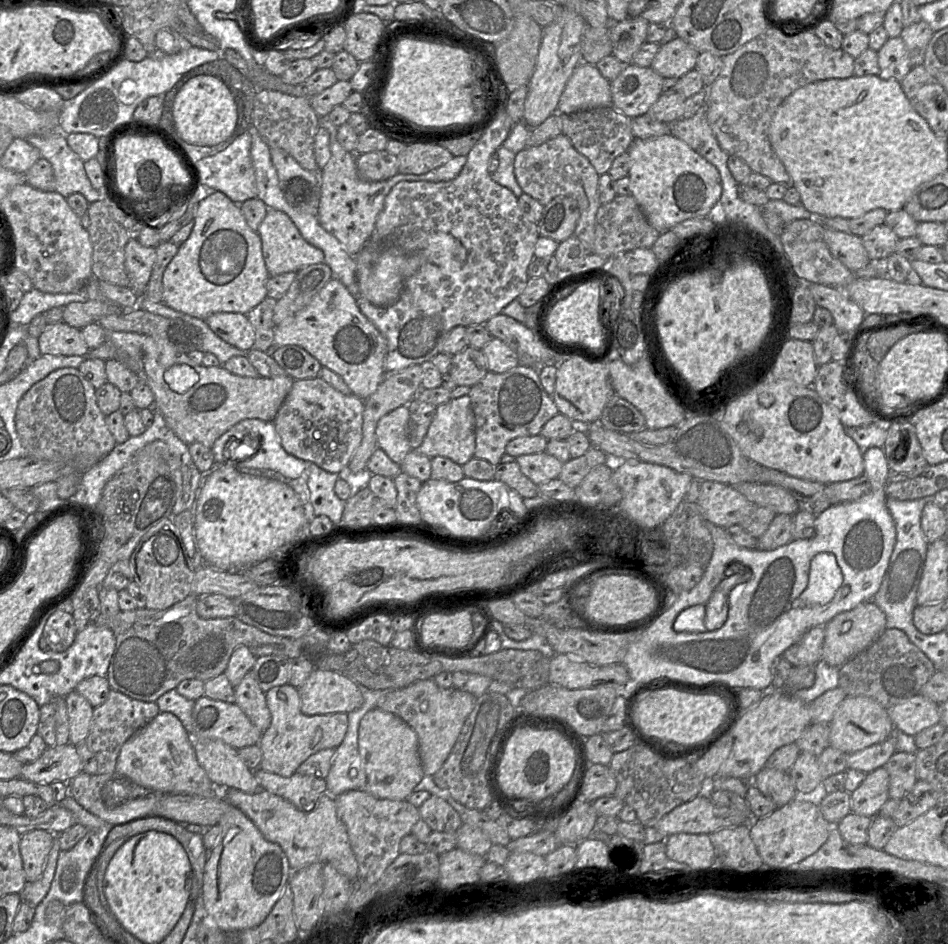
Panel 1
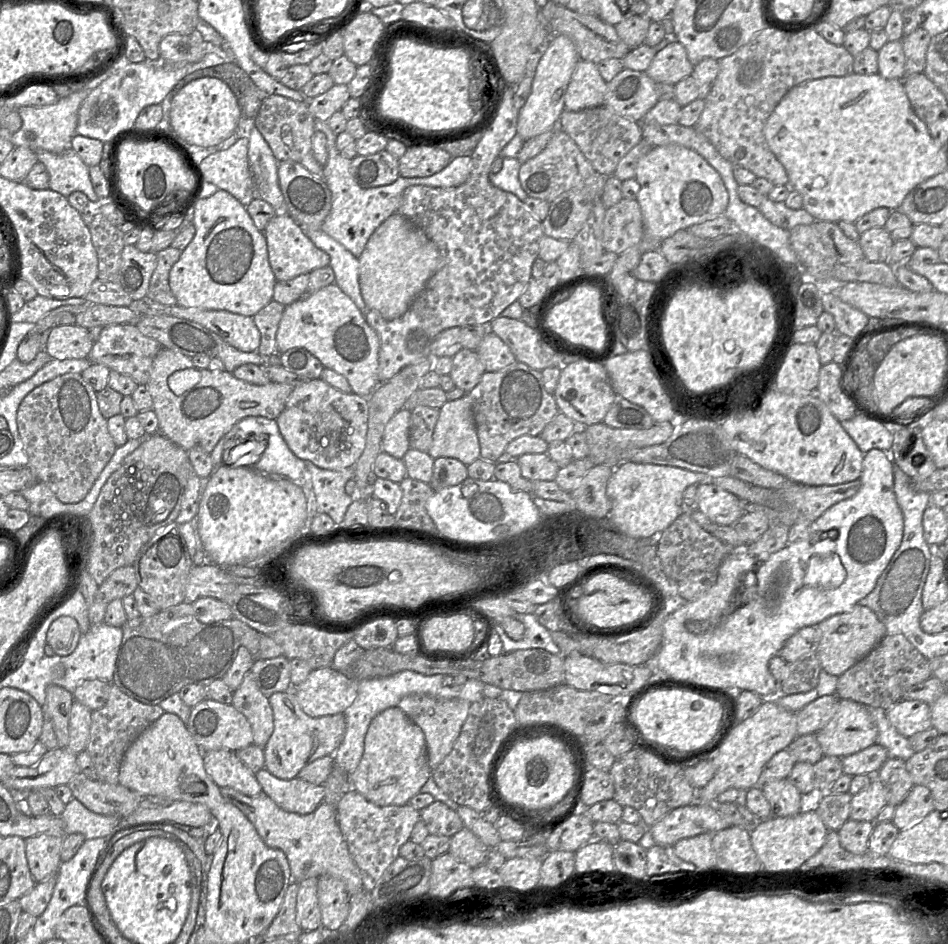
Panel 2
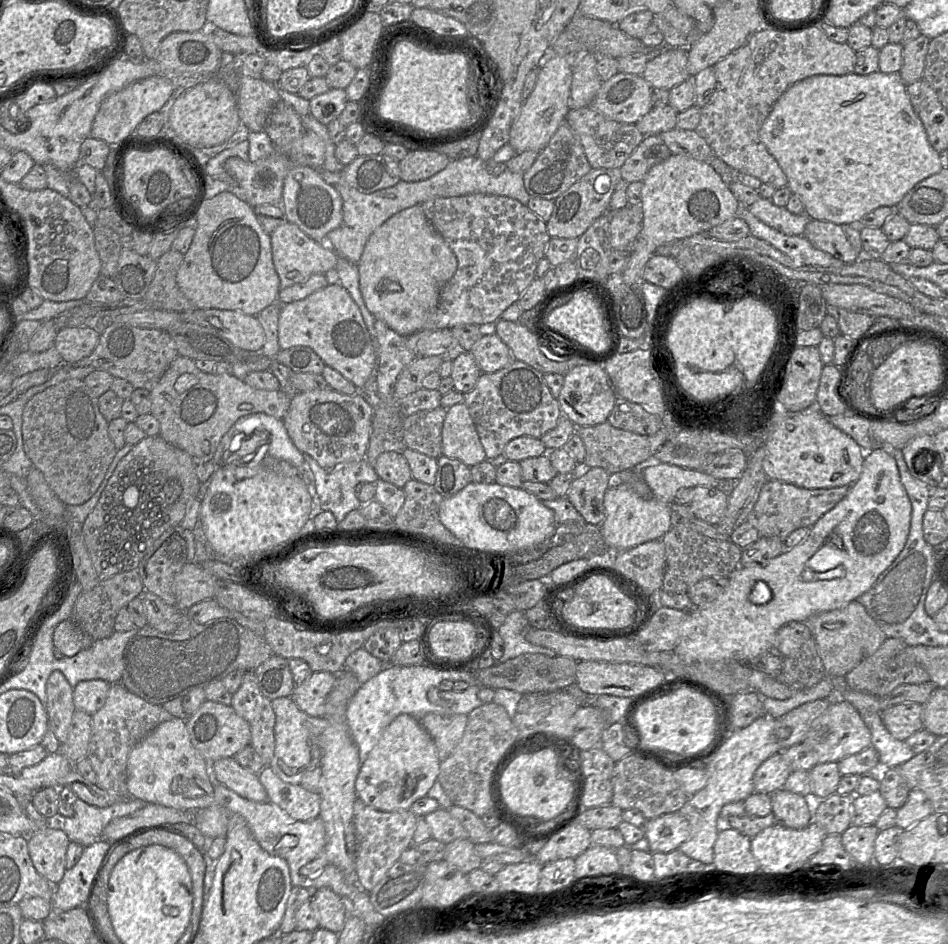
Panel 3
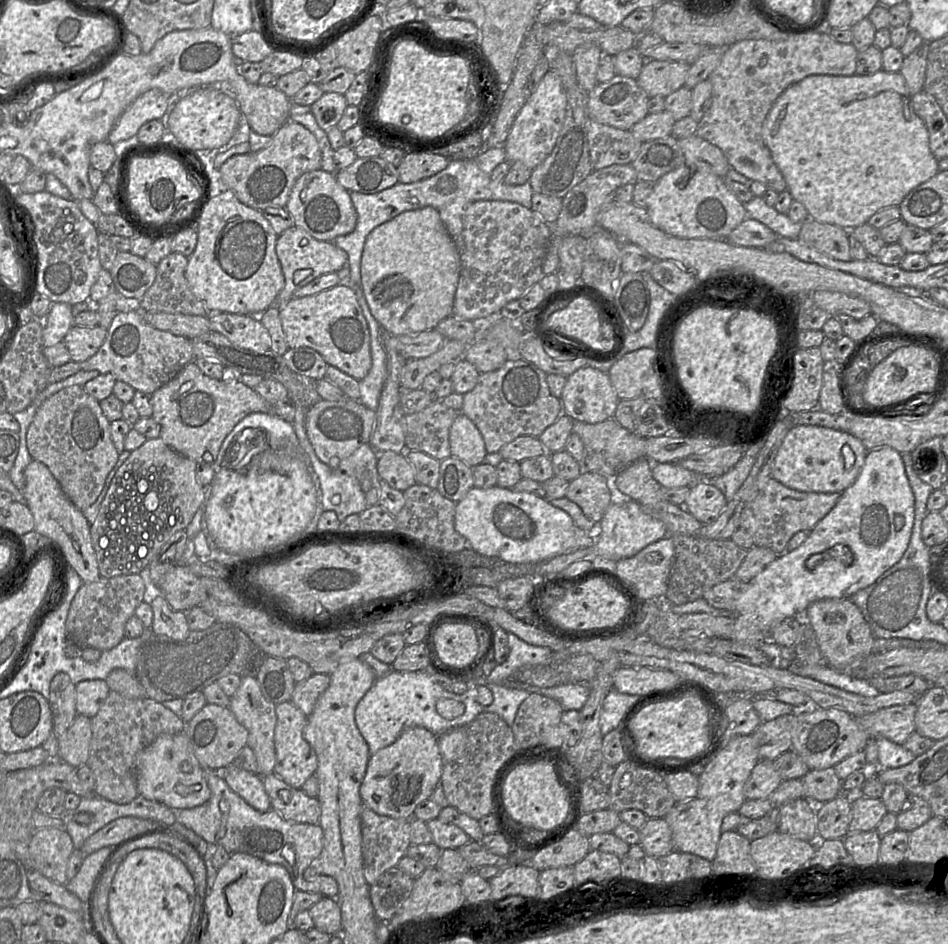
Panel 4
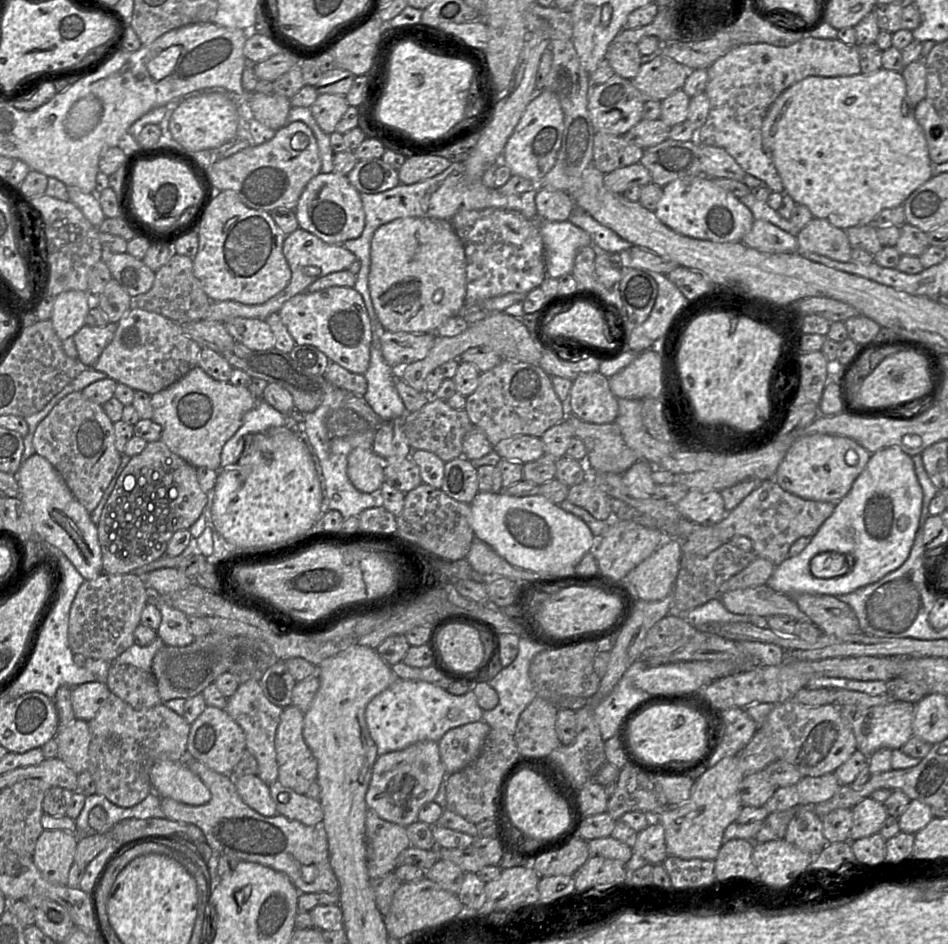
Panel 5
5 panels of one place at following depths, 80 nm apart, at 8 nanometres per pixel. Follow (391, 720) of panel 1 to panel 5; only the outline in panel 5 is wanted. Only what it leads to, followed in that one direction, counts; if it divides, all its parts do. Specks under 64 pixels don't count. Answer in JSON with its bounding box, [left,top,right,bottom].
[365,741,447,827]

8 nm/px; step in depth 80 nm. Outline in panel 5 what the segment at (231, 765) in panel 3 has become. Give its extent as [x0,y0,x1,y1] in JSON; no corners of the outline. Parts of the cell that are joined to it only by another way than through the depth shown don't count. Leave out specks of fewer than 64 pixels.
[233,775,278,817]

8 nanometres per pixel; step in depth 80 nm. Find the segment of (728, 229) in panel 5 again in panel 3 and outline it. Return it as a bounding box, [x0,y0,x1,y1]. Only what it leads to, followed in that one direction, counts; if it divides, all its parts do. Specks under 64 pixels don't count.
[621,154,739,284]

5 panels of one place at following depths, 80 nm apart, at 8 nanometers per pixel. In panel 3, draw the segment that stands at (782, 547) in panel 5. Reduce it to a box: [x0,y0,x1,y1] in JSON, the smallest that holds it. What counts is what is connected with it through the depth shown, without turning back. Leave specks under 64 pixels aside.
[747,480,852,541]

